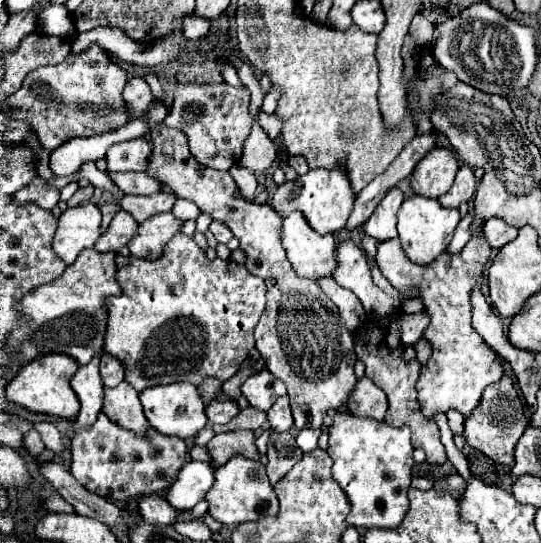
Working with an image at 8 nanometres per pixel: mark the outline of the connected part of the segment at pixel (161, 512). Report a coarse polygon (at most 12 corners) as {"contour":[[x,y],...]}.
{"contour":[[143,495],[145,521],[173,525],[177,511],[159,495]]}

